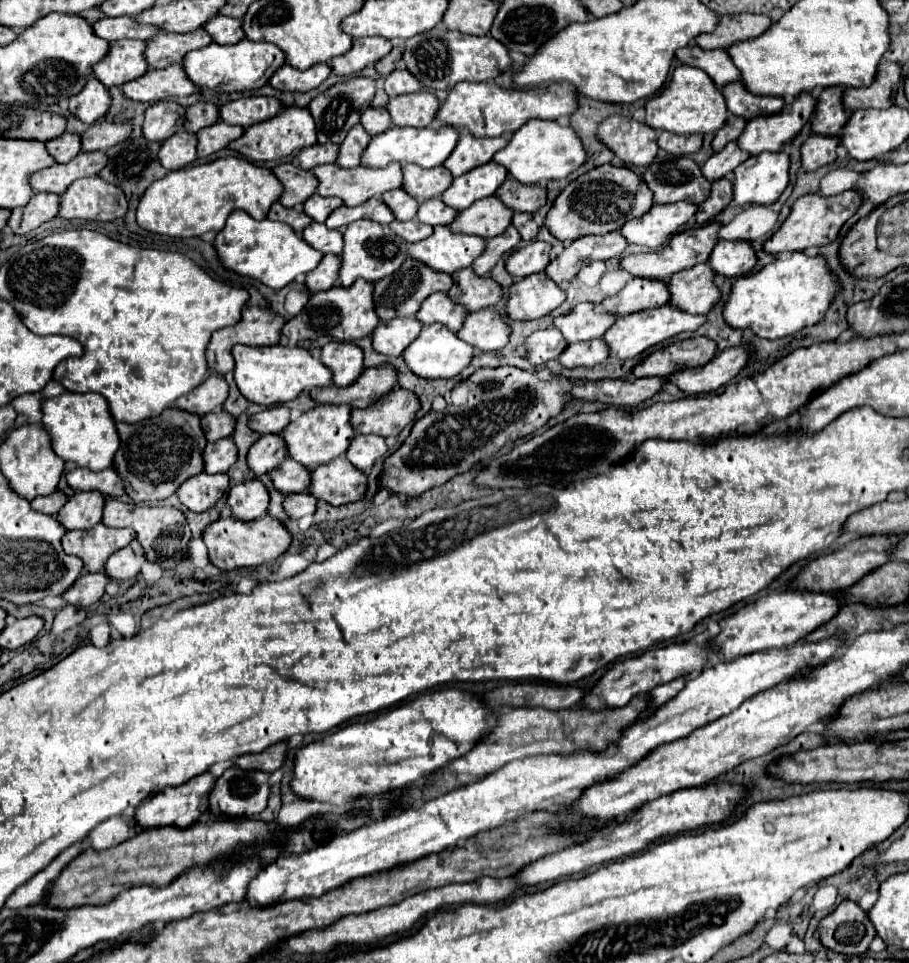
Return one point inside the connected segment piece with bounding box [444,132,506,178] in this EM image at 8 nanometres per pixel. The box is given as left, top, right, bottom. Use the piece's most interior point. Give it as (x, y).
(469, 153)

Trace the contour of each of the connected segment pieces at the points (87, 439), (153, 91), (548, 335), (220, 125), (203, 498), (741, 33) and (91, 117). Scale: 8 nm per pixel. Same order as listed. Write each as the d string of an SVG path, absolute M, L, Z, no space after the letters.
M64 392L56 398L42 398L40 424L50 434L56 456L60 456L64 462L74 462L80 468L90 468L94 472L110 468L120 440L114 418L108 412L108 404L100 394Z
M180 64L162 70L148 70L140 78L122 86L126 98L144 104L154 104L168 96L190 96L194 90L194 84L186 80Z
M556 328L534 332L532 336L526 338L524 346L526 346L524 358L530 360L530 364L534 366L542 366L548 360L556 360L566 348L566 344L562 344L562 334Z
M216 122L208 128L202 128L200 132L196 132L196 138L198 138L196 154L198 154L198 158L206 158L206 156L226 148L228 142L242 136L242 132L244 132L242 126L230 126L226 122Z
M200 472L186 480L178 490L176 496L180 504L184 504L190 512L204 512L212 508L228 490L228 476L226 474L206 474Z
M736 14L736 16L720 16L718 28L710 34L696 36L696 46L704 50L728 48L734 42L742 42L748 38L756 38L768 30L772 22L762 14Z
M90 78L86 88L72 96L68 102L68 110L70 114L74 114L78 120L86 122L86 124L94 124L96 120L100 120L110 108L110 94L108 88L104 84L98 84L98 80Z

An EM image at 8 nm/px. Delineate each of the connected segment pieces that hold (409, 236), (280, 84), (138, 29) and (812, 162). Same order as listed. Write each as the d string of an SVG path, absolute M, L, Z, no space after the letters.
M394 220L394 222L388 224L388 228L396 236L404 238L410 244L412 242L420 242L420 240L424 240L424 238L428 238L432 234L432 228L426 226L426 224L418 224L418 220L410 220L410 222L398 222L398 220Z
M282 64L268 84L282 92L308 92L312 88L318 88L326 78L330 76L328 64L314 64L308 70L296 70L290 64Z
M128 16L102 18L102 20L92 24L92 30L94 30L96 36L100 36L108 42L116 42L116 40L122 40L122 38L148 40L150 36L154 36L158 32L154 26L138 24L134 18L128 18Z
M810 136L800 148L802 168L806 172L812 172L826 164L832 164L836 160L836 148L838 148L838 138Z

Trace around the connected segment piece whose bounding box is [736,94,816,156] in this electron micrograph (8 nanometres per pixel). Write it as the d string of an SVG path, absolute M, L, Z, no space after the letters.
M802 94L792 106L784 106L778 114L756 116L748 120L736 144L750 156L758 156L762 152L782 152L784 146L788 146L810 120L810 112L814 112L814 100L816 98L812 94Z

